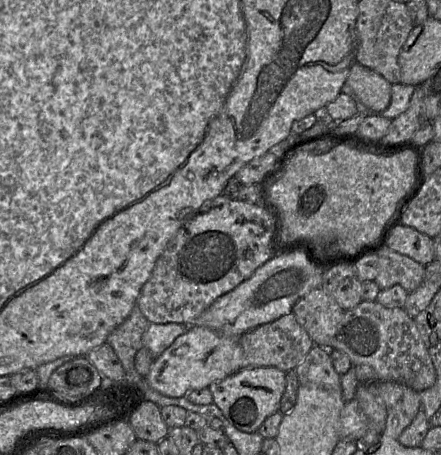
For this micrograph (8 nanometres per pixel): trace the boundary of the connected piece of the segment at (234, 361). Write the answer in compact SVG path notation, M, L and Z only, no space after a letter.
M190 326L174 342L154 359L149 373L145 377L146 385L168 397L185 397L189 392L207 388L212 382L221 380L241 369L243 350L240 336L226 336L205 326Z

